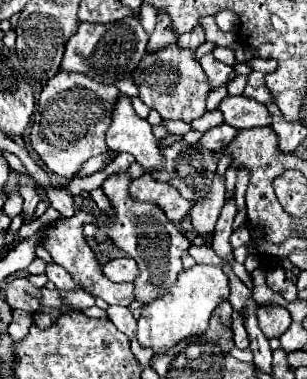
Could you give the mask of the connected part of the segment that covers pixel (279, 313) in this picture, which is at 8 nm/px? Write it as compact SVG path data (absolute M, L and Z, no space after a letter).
M279 305L259 307L257 315L259 315L259 327L267 335L267 339L281 337L291 325L289 311L285 307L279 307Z

